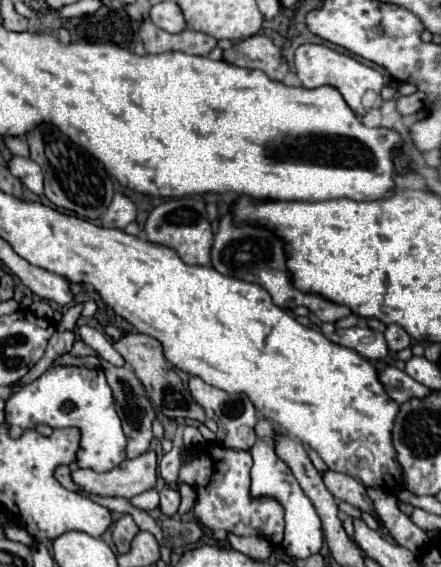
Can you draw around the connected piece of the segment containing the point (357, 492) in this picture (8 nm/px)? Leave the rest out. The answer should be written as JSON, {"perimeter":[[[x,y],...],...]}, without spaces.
{"perimeter":[[[328,470],[322,478],[324,478],[326,488],[328,488],[338,500],[344,500],[344,502],[356,506],[358,510],[372,514],[372,516],[378,520],[378,524],[380,524],[378,530],[380,530],[384,536],[388,536],[388,530],[386,530],[386,526],[382,524],[380,516],[376,514],[374,504],[372,504],[370,496],[368,496],[364,484],[360,484],[356,478],[348,476],[348,474],[340,474],[340,472],[334,472],[334,470]]]}

